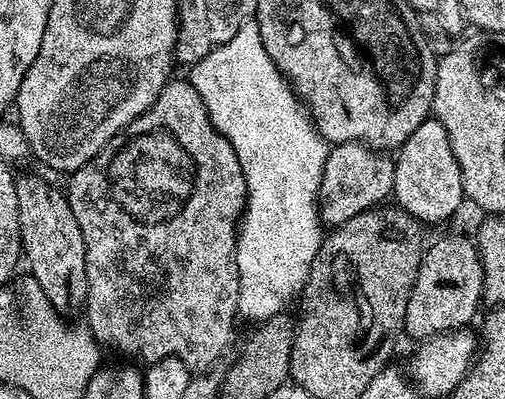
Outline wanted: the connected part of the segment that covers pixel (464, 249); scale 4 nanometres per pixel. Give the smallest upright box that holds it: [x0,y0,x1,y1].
[402,236,484,339]

